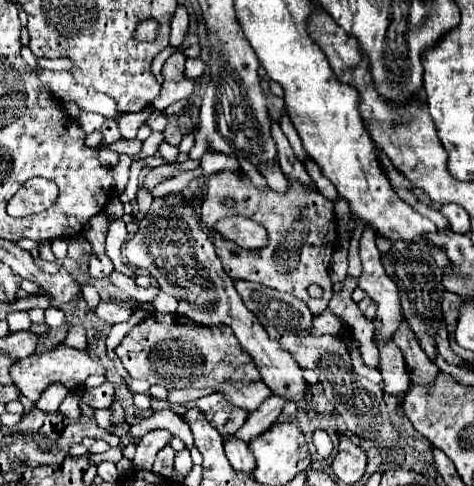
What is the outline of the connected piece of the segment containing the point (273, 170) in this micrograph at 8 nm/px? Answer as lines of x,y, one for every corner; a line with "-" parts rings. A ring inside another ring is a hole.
261,163
257,170
266,179
271,189
279,193
286,192
287,180
278,164

